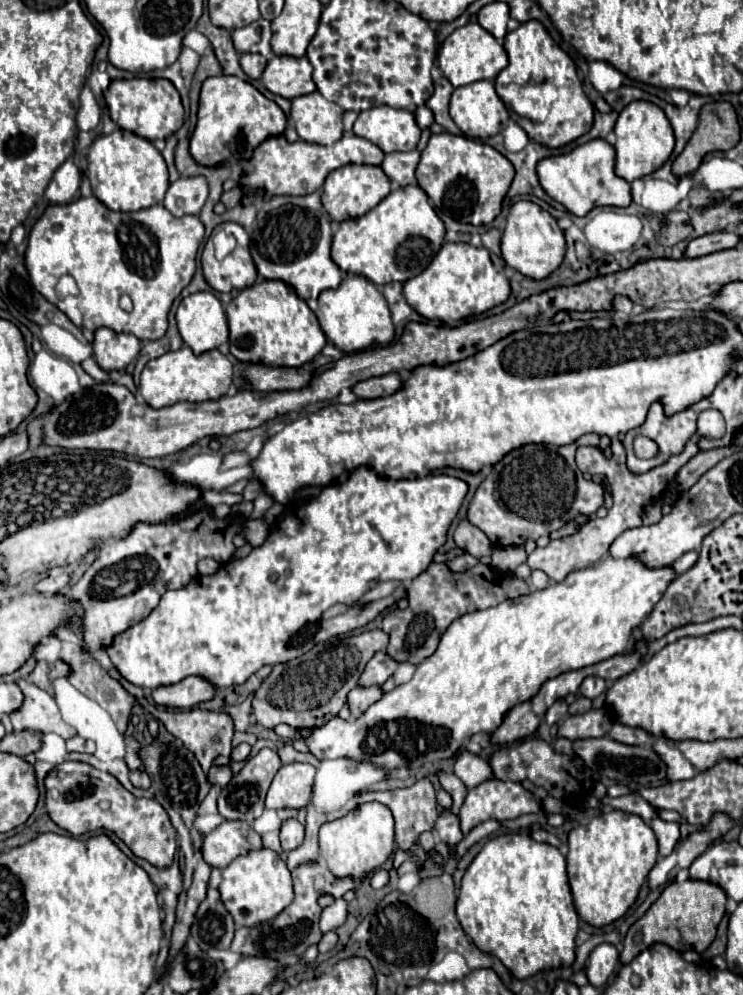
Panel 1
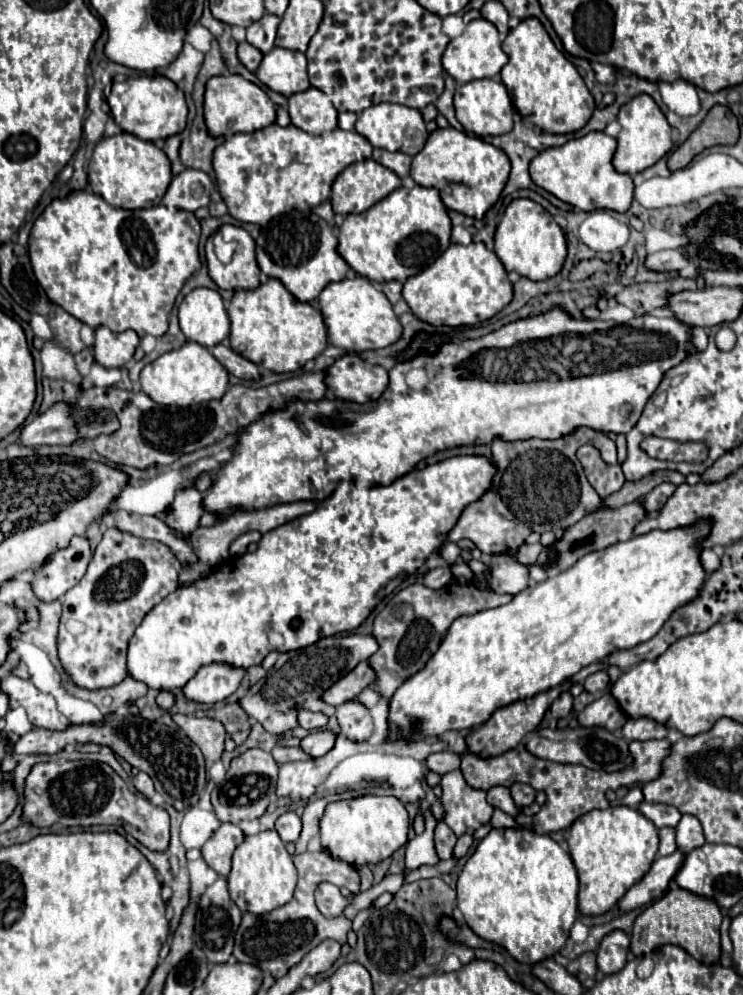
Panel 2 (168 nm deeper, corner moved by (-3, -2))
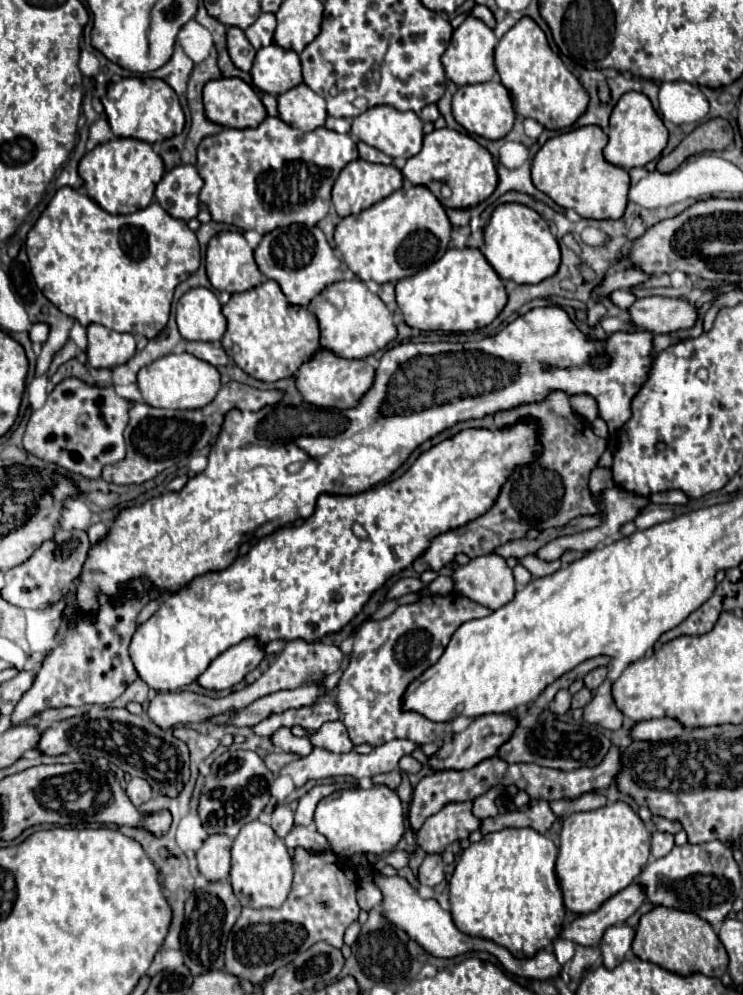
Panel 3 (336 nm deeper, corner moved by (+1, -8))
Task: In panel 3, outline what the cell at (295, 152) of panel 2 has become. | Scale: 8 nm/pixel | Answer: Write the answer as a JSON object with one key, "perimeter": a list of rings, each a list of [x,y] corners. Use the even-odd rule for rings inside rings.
{"perimeter":[[[266,118],[256,130],[254,128],[246,128],[246,130],[234,130],[234,128],[224,128],[220,134],[216,136],[208,136],[200,142],[198,146],[198,174],[202,176],[204,180],[204,188],[200,190],[200,200],[208,206],[210,214],[212,214],[212,220],[216,222],[224,222],[224,224],[232,224],[232,226],[238,226],[242,230],[256,230],[258,234],[268,234],[272,232],[274,228],[278,226],[288,226],[292,222],[300,222],[300,224],[316,224],[318,220],[322,220],[328,210],[330,210],[330,188],[334,184],[334,180],[338,178],[340,170],[350,164],[352,160],[358,158],[358,148],[356,148],[356,142],[350,138],[350,134],[338,134],[338,132],[332,132],[328,128],[316,128],[314,132],[302,132],[302,130],[296,130],[288,124],[284,124],[280,118]]]}

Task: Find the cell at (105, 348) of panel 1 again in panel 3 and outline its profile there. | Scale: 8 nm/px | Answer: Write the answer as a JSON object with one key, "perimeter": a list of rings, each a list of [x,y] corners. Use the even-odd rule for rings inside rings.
{"perimeter":[[[102,324],[88,326],[88,364],[96,370],[116,368],[128,362],[136,352],[136,338],[104,328]]]}

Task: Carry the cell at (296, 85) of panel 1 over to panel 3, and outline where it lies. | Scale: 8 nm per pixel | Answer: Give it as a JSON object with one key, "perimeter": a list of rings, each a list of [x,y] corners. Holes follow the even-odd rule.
{"perimeter":[[[270,44],[256,52],[250,76],[260,92],[280,96],[302,84],[300,58],[292,50]]]}

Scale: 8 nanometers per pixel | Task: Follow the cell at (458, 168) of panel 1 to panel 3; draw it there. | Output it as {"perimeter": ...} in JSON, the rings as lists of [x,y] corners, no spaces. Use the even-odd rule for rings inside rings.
{"perimeter":[[[442,128],[426,134],[422,150],[416,156],[408,158],[406,166],[402,168],[402,176],[414,186],[430,188],[440,198],[444,208],[454,208],[454,210],[466,210],[478,206],[496,190],[498,184],[496,164],[492,160],[492,154],[468,134],[450,128]],[[444,184],[450,188],[448,198],[442,198],[440,194]]]}

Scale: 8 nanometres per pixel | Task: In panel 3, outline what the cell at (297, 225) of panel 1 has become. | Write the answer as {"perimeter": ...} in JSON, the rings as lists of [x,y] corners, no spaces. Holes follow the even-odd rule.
{"perimeter":[[[290,224],[286,228],[276,228],[262,236],[262,242],[254,250],[254,258],[260,272],[266,278],[276,280],[288,302],[298,306],[308,306],[322,288],[342,280],[340,260],[318,226]]]}

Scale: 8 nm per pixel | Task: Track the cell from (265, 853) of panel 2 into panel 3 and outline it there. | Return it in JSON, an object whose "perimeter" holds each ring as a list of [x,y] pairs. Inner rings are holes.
{"perimeter":[[[254,820],[242,826],[232,846],[230,884],[236,898],[246,908],[280,908],[292,888],[292,860],[284,842],[274,834],[268,824]]]}

